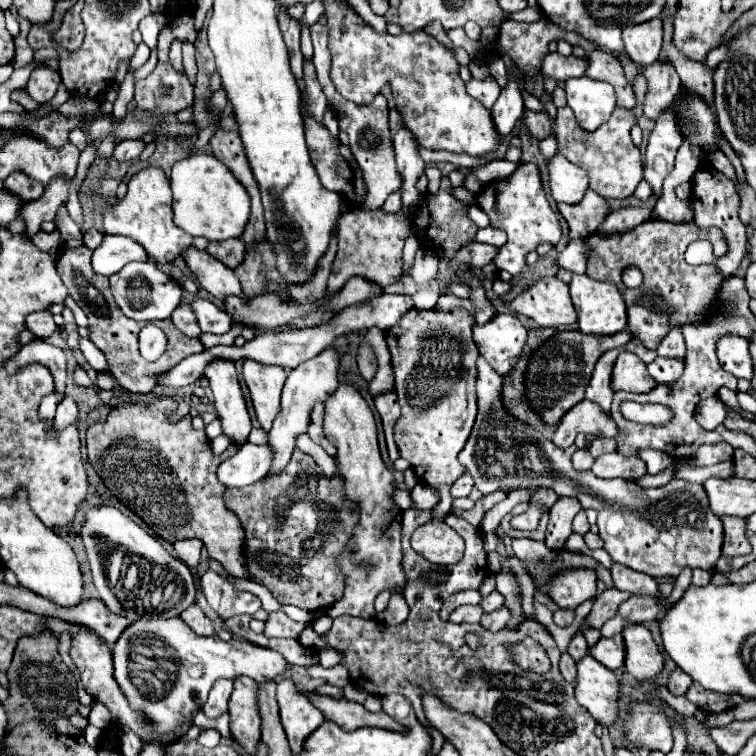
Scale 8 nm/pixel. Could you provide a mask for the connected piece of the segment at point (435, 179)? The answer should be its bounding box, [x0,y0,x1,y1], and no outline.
[426,168,442,196]

